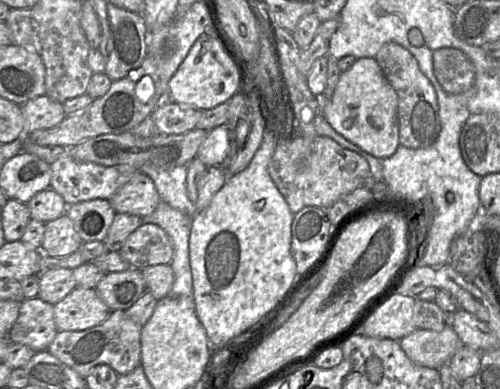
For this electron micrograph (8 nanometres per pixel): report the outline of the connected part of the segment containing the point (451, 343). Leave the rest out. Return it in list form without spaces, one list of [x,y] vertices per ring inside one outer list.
[[[446,325],[441,331],[415,329],[400,339],[399,343],[414,364],[437,370],[448,364],[463,345],[450,325]]]

